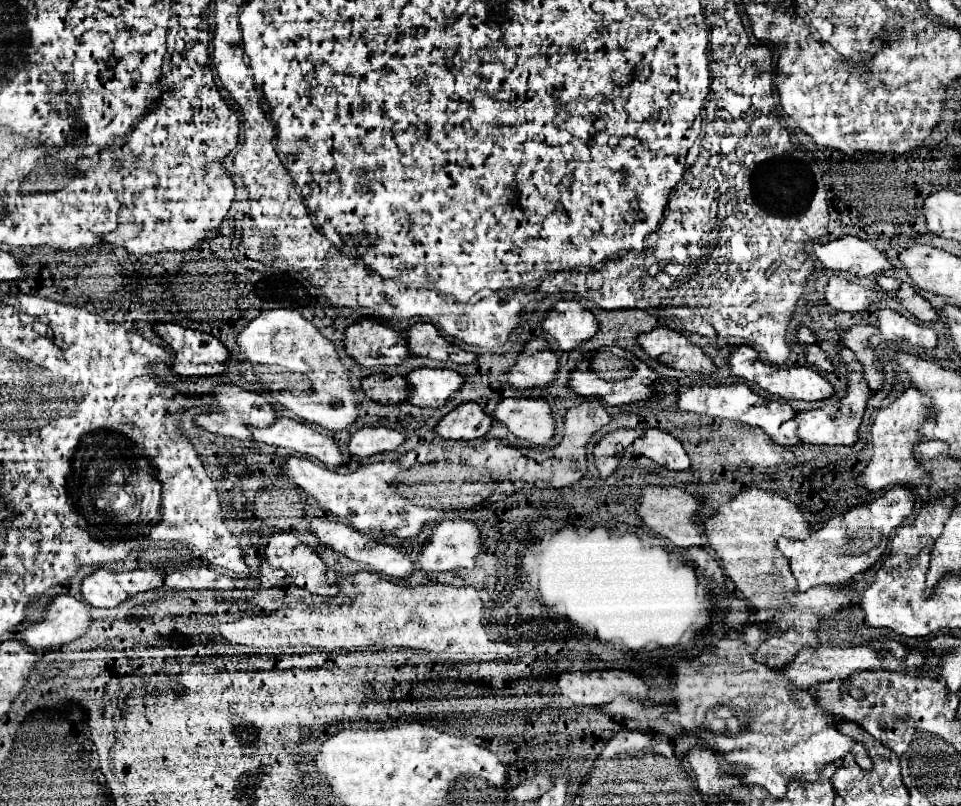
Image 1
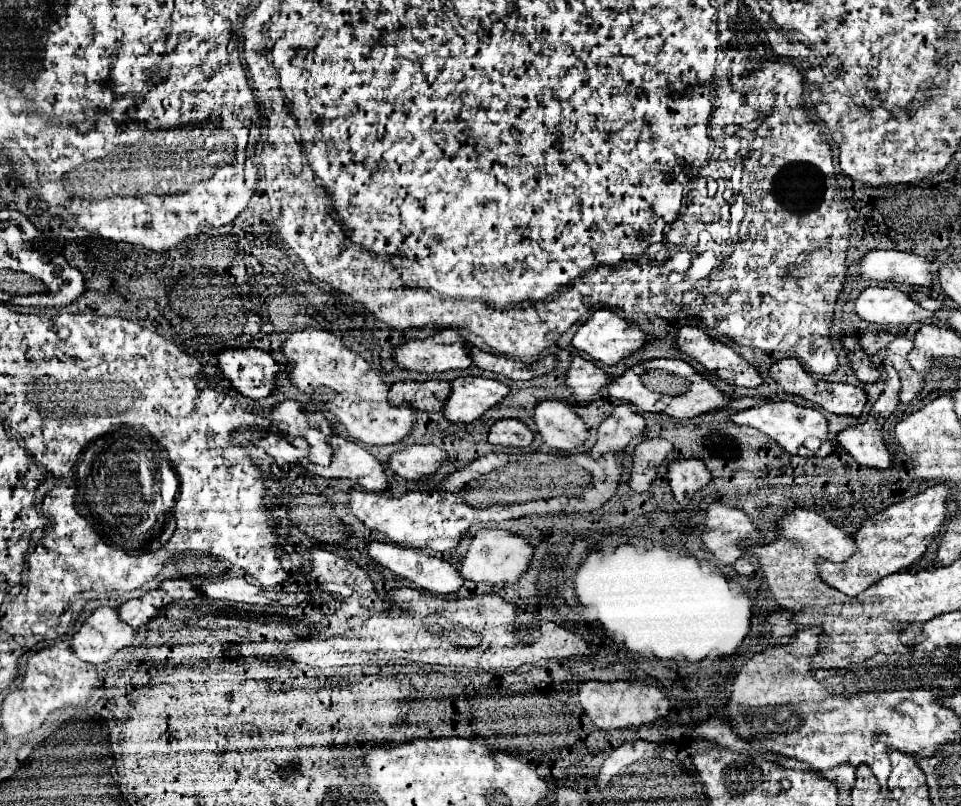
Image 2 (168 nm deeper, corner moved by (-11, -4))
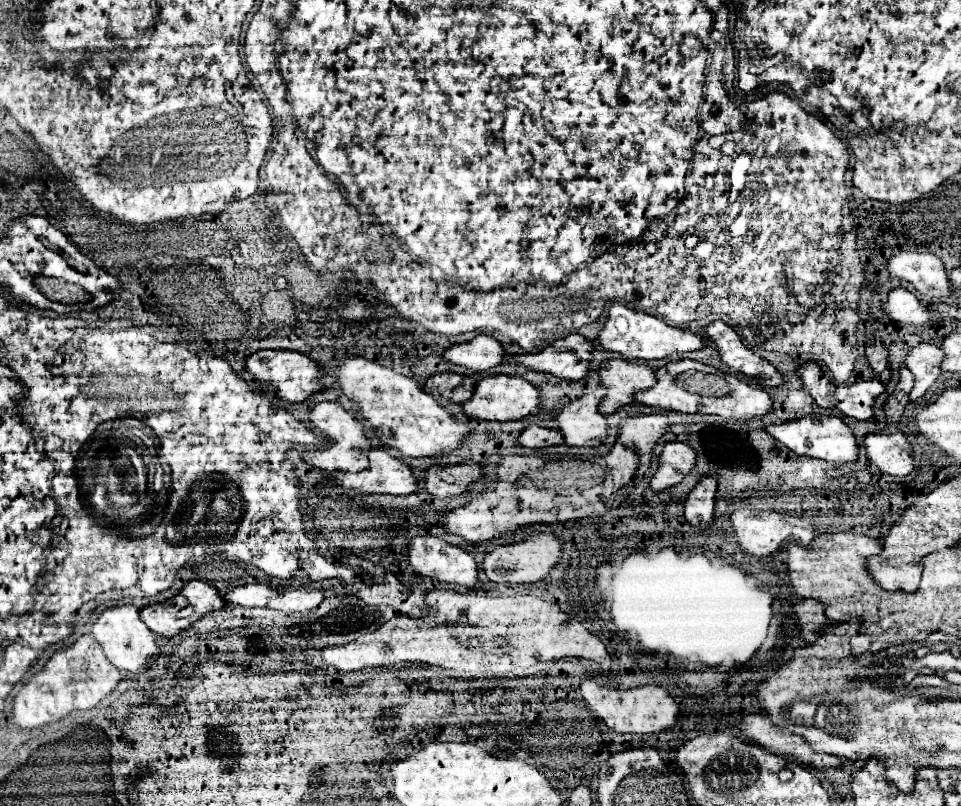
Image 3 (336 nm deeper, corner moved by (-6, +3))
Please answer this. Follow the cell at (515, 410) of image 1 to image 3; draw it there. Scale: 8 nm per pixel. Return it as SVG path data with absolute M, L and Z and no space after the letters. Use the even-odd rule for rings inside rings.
M596 388L588 396L582 396L568 404L556 418L560 432L568 446L588 446L598 448L606 444L608 438L608 420L600 414L598 406L608 392L606 388Z

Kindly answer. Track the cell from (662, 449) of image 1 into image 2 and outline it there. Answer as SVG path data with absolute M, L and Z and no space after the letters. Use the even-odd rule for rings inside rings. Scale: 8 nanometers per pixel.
M679 457L667 465L667 481L679 505L687 507L689 497L711 481L711 473L703 461Z

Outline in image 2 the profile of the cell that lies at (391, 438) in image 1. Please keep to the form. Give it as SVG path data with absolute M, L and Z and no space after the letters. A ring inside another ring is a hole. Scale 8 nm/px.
M407 445L389 457L387 467L403 479L417 481L437 471L439 463L443 463L447 457L449 455L437 445Z

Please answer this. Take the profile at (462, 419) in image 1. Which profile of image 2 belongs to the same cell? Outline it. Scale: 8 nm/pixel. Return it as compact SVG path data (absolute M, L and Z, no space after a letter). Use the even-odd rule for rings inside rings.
M499 419L489 427L487 441L503 447L525 447L533 441L533 433L519 419Z

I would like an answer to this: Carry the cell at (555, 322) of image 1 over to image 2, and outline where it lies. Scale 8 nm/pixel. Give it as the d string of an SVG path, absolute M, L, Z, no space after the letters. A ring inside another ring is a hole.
M597 309L575 333L573 337L573 347L581 353L591 355L591 359L599 361L601 365L615 365L619 359L627 357L629 353L637 351L645 343L645 333L639 331L635 325L627 323L619 315L615 315L609 309Z

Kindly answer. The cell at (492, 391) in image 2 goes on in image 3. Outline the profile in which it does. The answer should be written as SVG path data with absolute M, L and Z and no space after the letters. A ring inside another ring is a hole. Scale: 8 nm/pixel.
M490 376L476 384L476 392L468 404L464 404L464 412L472 418L482 420L522 420L540 412L540 392L528 380L518 376Z

